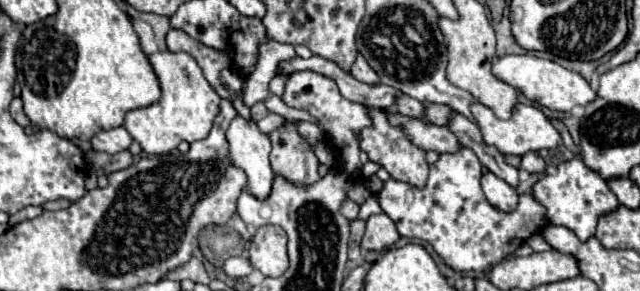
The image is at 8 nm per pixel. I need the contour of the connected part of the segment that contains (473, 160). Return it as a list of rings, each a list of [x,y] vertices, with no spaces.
[[[464,147],[454,155],[440,155],[440,159],[430,165],[430,179],[424,189],[388,179],[376,193],[376,199],[382,211],[396,221],[396,229],[402,237],[430,243],[454,271],[484,271],[512,255],[534,233],[540,233],[548,221],[546,207],[538,203],[532,193],[522,193],[514,211],[498,211],[488,203],[488,199],[484,199],[480,177],[480,159],[474,151]]]

